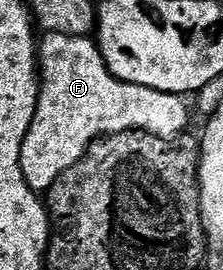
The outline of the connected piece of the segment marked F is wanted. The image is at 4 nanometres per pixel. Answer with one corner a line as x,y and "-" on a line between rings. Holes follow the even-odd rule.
48,32
38,41
39,101
21,146
21,170
34,192
46,194
100,136
115,132
148,132
166,140
184,135
191,116
182,95
158,92
119,80
109,70
91,36
-
44,39
44,40
43,40

